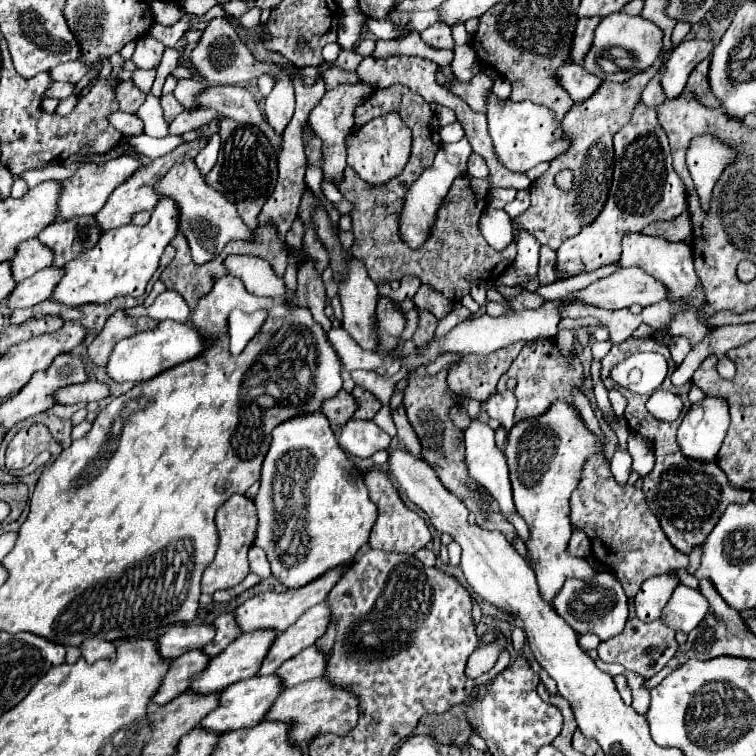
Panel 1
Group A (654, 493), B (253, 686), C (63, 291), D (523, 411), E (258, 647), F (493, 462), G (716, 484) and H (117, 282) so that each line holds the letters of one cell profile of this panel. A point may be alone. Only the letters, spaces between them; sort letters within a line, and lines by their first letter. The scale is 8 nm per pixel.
A G
B
C H
D
E
F

